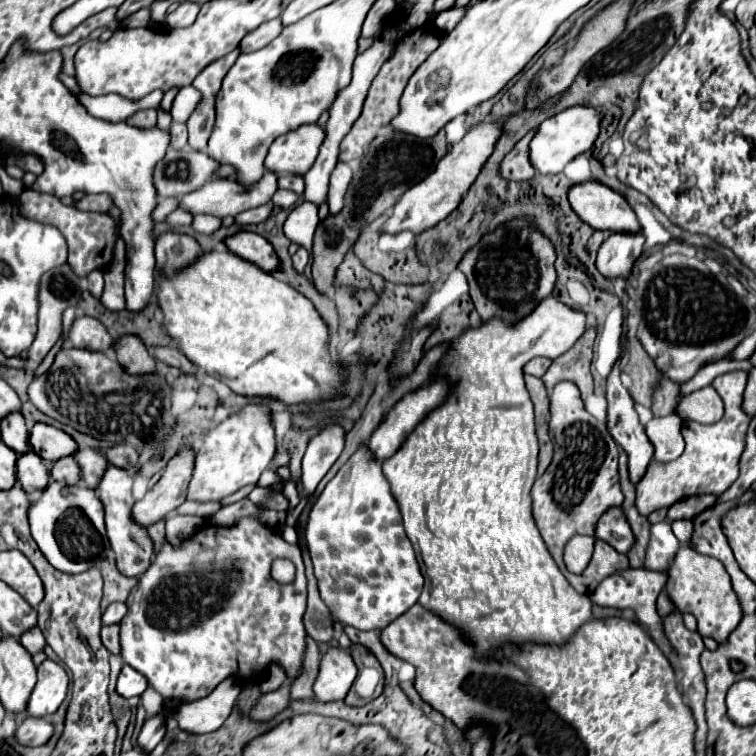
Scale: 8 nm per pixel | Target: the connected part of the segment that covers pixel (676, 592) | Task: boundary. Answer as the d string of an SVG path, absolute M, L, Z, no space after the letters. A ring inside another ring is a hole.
M682 545L674 557L674 563L668 571L666 583L668 595L672 597L674 605L681 613L694 613L698 619L698 629L704 637L714 637L718 643L724 643L728 633L742 621L744 613L736 593L732 591L732 583L724 565L714 557L704 557L692 551L688 545ZM678 597L678 599L676 599Z

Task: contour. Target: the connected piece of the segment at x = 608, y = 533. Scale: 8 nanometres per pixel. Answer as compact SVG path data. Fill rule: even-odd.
M622 505L608 509L600 517L594 539L602 539L602 541L610 543L618 553L628 553L632 549L636 537L632 533L632 527L628 523L628 517L626 517Z

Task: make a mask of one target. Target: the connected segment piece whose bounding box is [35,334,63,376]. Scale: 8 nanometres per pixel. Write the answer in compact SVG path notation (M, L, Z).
M63 334L61 335L60 339L58 340L58 343L56 343L56 345L54 345L52 350L50 350L48 355L42 361L40 367L37 368L37 370L35 372L36 376L42 375L42 374L46 373L46 371L48 371L48 369L51 367L51 365L54 361L54 357L57 355L57 353L61 349L62 342L63 342Z

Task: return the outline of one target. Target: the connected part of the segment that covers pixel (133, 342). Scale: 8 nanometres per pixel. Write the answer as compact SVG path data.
M128 335L124 339L118 339L114 349L116 349L120 365L130 375L156 373L156 361L154 361L154 357L150 357L148 349L144 347L144 343L138 337Z

